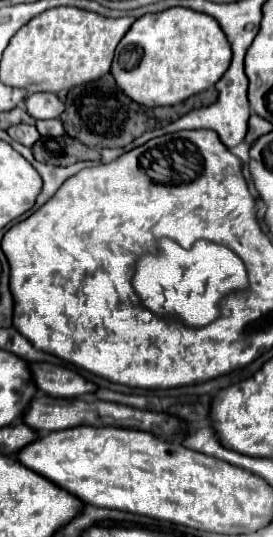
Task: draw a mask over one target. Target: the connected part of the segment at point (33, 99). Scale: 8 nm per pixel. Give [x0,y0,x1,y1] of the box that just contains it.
[25,92,65,118]

